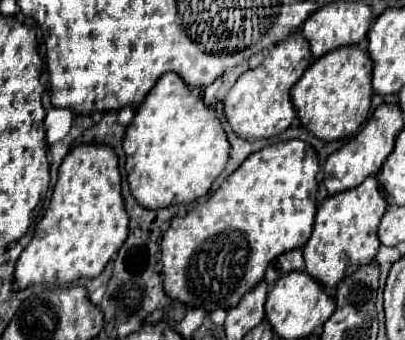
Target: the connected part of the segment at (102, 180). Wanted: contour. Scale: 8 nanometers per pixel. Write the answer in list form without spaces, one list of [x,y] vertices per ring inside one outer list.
[[[84,143],[76,145],[62,161],[58,169],[58,181],[50,199],[50,205],[44,213],[44,219],[36,225],[30,245],[22,251],[16,263],[16,289],[24,289],[32,283],[72,283],[80,277],[96,277],[102,273],[110,257],[120,249],[128,237],[130,217],[124,209],[118,157],[110,145]]]

